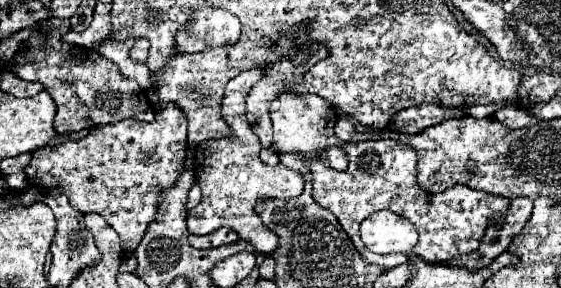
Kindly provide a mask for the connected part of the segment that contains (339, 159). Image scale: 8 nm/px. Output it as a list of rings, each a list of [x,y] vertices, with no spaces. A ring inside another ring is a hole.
[[[329,149],[327,153],[329,153],[327,165],[338,171],[345,171],[345,167],[347,167],[347,157],[345,157],[345,153],[343,153],[341,149]]]

